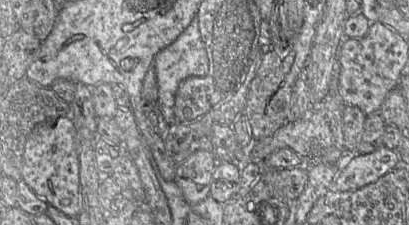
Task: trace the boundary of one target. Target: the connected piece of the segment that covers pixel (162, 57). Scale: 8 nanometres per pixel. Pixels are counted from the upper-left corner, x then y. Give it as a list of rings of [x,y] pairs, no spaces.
[[[195,17],[188,27],[170,45],[162,49],[154,58],[152,66],[155,69],[158,86],[157,103],[163,113],[164,106],[175,106],[176,94],[183,80],[190,76],[205,76],[209,69],[209,58],[202,40],[198,18]]]

